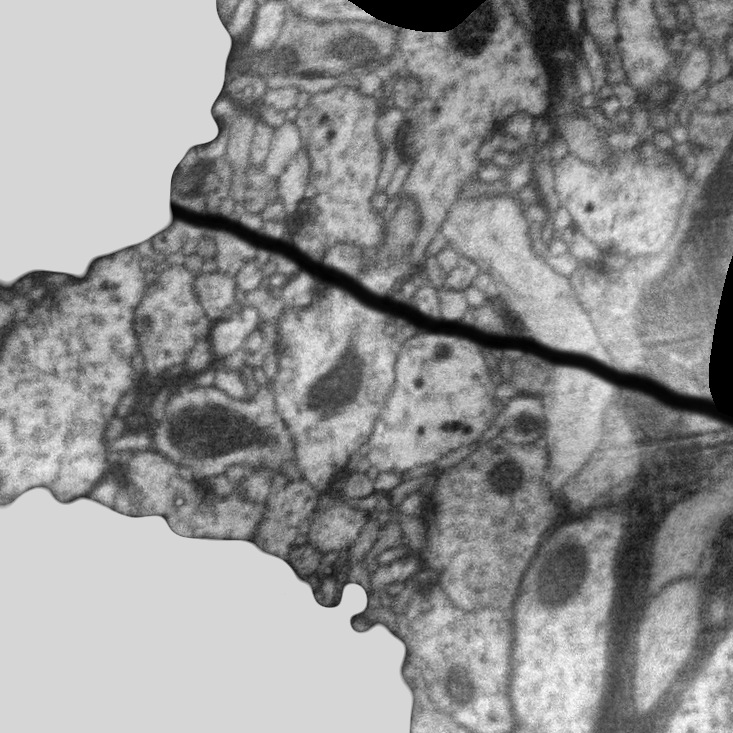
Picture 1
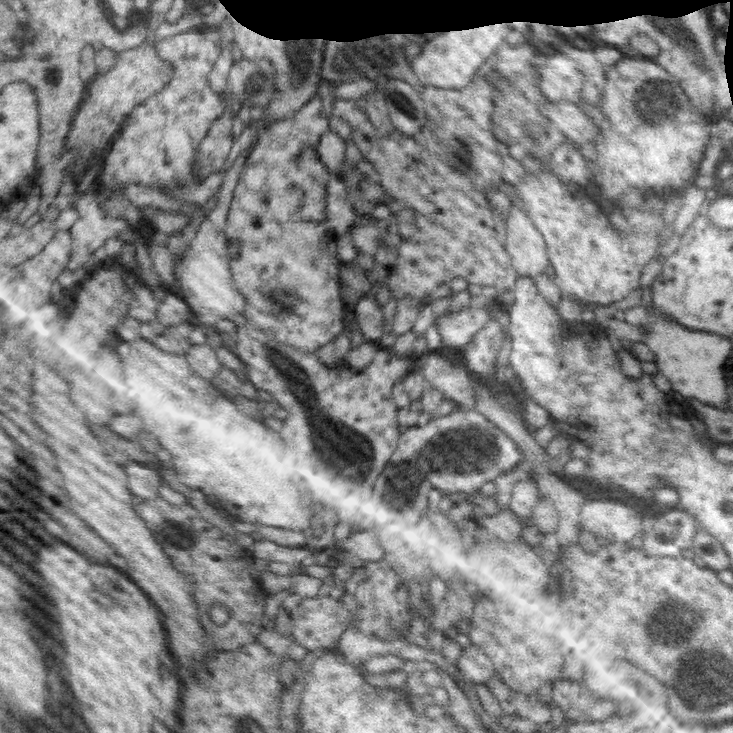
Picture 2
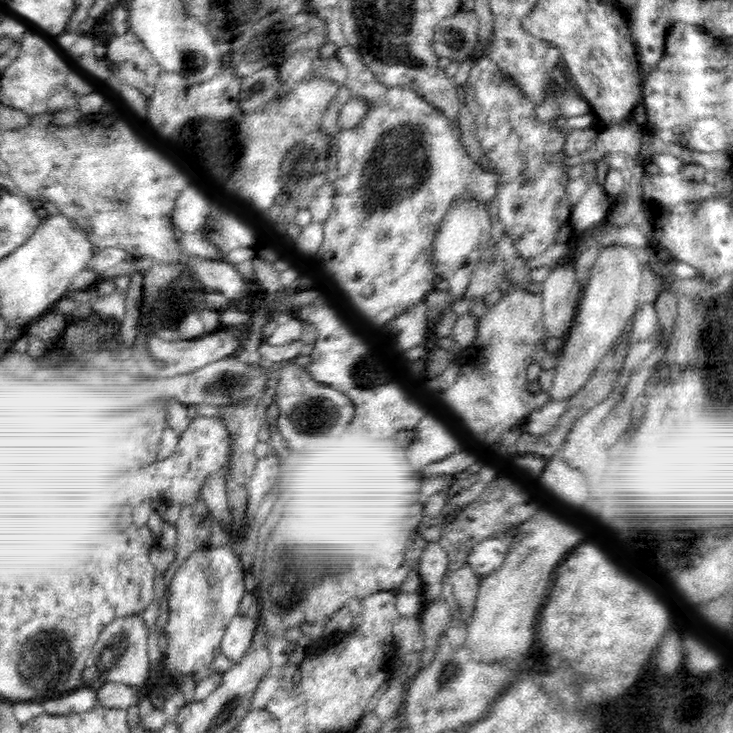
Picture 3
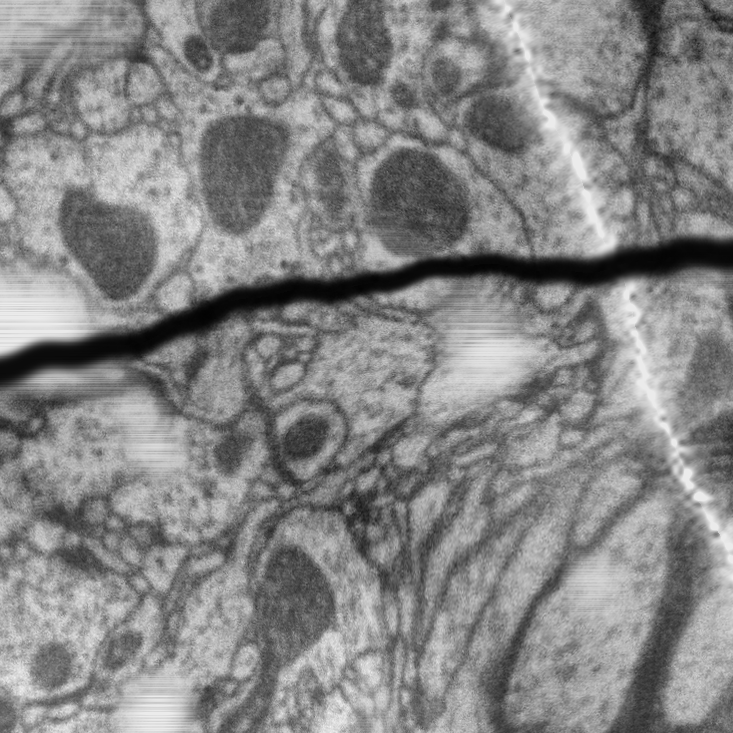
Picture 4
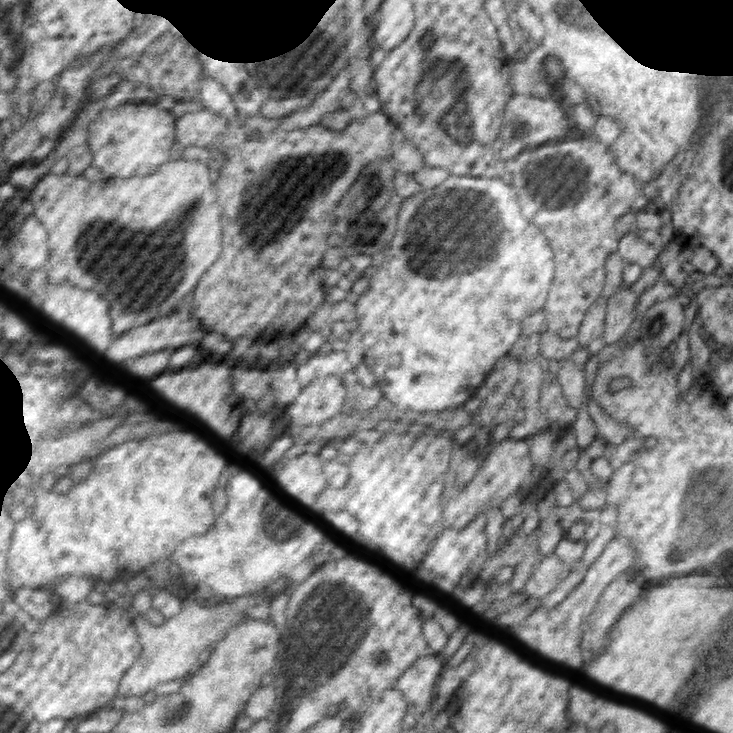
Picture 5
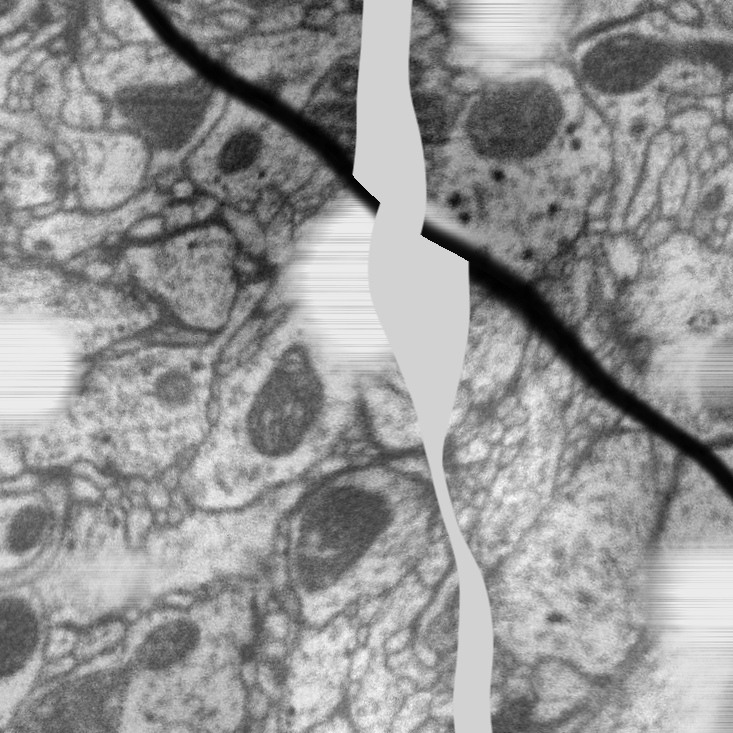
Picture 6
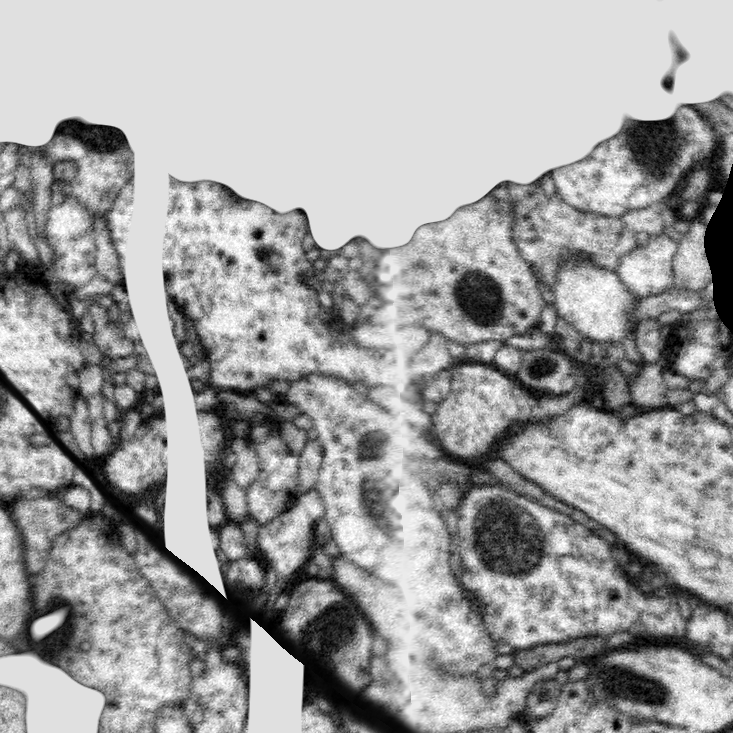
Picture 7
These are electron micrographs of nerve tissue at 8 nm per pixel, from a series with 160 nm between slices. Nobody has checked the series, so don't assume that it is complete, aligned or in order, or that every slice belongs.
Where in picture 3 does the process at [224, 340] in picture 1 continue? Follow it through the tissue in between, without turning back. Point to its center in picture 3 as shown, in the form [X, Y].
[191, 355]

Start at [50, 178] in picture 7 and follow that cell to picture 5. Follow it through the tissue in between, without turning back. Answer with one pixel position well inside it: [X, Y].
[621, 309]

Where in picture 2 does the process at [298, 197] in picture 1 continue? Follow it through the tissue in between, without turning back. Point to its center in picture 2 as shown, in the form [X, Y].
[340, 218]

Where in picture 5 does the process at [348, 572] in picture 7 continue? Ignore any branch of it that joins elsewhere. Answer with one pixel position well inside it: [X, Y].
[169, 652]

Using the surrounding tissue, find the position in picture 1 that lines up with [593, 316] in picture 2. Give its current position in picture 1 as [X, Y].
[56, 300]

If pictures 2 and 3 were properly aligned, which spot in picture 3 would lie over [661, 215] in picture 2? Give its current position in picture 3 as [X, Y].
[32, 150]

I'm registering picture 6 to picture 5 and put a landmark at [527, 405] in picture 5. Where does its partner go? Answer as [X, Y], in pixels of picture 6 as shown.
[572, 295]

